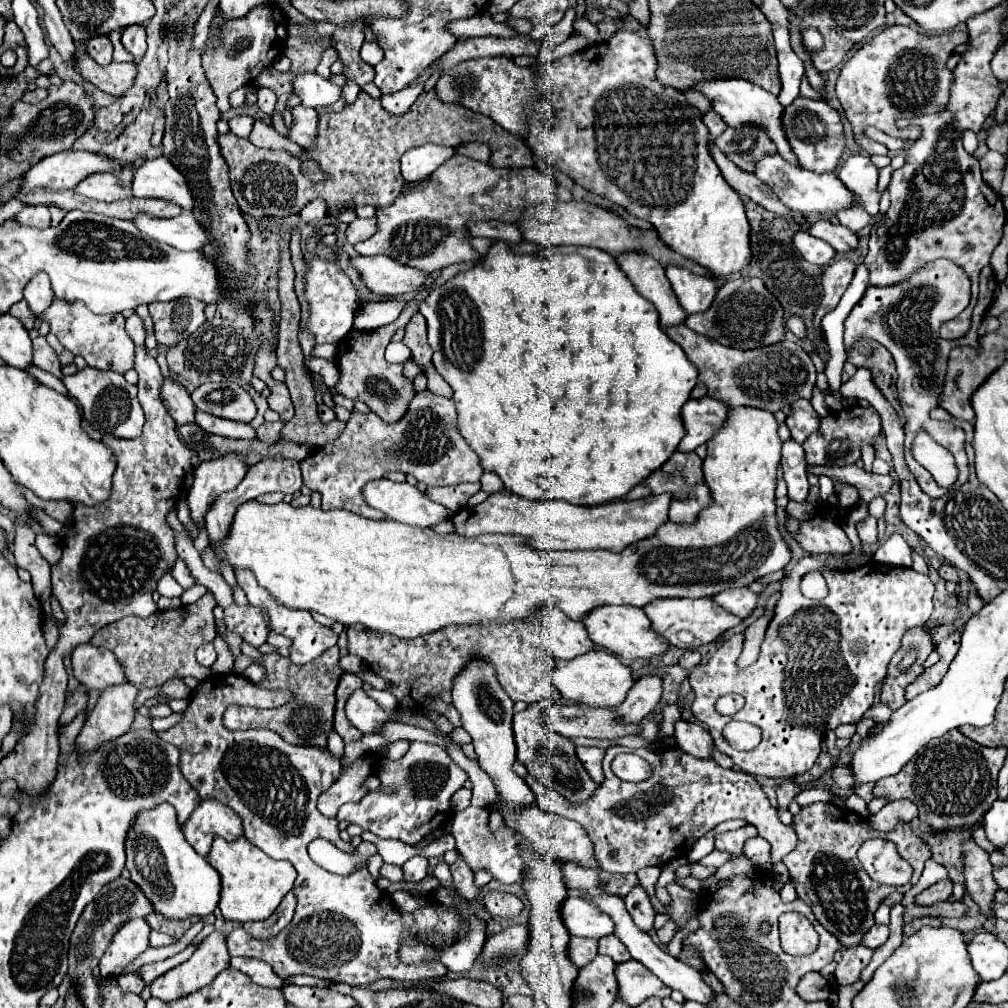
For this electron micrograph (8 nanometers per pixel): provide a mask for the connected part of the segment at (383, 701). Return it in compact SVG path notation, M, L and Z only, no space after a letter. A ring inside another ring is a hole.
M370 689L368 691L372 697L376 697L376 703L380 705L380 707L384 707L386 711L390 711L390 709L396 709L398 707L398 703L396 703L396 699L394 699L394 695L390 693L390 691L380 691L380 689Z

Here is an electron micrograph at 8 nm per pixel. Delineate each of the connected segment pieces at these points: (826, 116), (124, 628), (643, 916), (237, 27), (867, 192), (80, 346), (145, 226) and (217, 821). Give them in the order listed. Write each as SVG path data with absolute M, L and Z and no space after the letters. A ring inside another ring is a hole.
M798 97L790 107L786 107L782 123L790 139L790 145L804 169L814 173L836 171L840 155L846 147L846 139L844 139L844 127L840 115L826 101L812 101L806 97Z
M208 591L194 605L186 605L174 611L156 611L146 619L126 617L116 623L110 623L98 629L98 633L92 637L90 643L110 649L116 655L118 663L122 663L128 683L134 683L138 689L158 687L166 679L172 677L184 679L188 675L204 681L206 675L210 675L212 671L198 665L196 649L202 643L214 641L216 637L216 625L212 615L214 607L216 607L214 595Z
M636 885L626 895L624 905L626 905L626 911L630 913L630 917L634 919L634 925L638 925L638 929L648 933L652 929L652 925L654 925L654 915L656 915L648 893L640 885Z
M262 5L248 11L242 19L232 19L224 27L226 37L224 43L214 51L202 53L202 67L206 71L206 79L210 81L214 95L218 97L218 107L226 111L228 95L244 85L254 83L254 79L274 63L274 59L280 59L282 43L286 41L286 17L276 5Z
M852 155L840 169L840 181L862 199L864 211L872 217L878 215L880 193L878 193L878 167L870 161L868 155Z
M54 297L52 305L36 319L46 321L50 325L50 331L58 337L58 341L74 355L84 357L90 367L110 369L116 373L126 373L128 369L134 367L134 343L124 331L126 319L120 313L96 315L88 311L84 303L66 303L64 299Z
M140 213L134 223L144 235L160 243L168 243L180 251L202 251L210 241L206 229L202 229L192 213L182 213L174 219L154 219L146 213Z
M208 799L198 805L198 809L184 825L184 837L198 855L206 857L210 853L214 837L222 837L226 841L244 837L242 819L230 807Z

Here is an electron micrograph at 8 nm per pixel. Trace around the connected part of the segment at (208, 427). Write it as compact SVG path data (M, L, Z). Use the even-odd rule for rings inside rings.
M196 411L196 425L208 433L220 435L220 437L234 437L234 439L254 439L256 437L256 431L246 423L218 419L218 417L206 415L202 411Z

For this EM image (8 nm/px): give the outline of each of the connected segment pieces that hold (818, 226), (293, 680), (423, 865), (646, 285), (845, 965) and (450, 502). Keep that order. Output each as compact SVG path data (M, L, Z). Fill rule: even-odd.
M820 219L820 221L812 223L808 233L830 243L840 255L854 251L858 247L858 239L860 239L858 233L854 233L848 227L842 227L842 225L832 225L828 219Z
M246 642L241 644L241 652L249 657L254 657L266 667L266 679L260 683L266 689L290 689L294 693L294 701L280 707L280 709L254 709L254 707L228 707L224 711L224 727L226 729L270 729L278 733L284 741L296 743L296 745L318 745L324 747L328 733L334 729L334 691L338 685L340 675L344 673L338 665L340 649L338 645L330 647L330 651L322 653L318 659L306 663L306 665L294 665L288 657L282 657L278 653L262 655L260 651Z
M414 857L410 861L406 861L406 865L402 865L402 871L404 871L404 881L406 883L418 883L426 877L426 871L428 871L428 859L424 857Z
M622 253L616 257L620 269L626 273L626 277L632 281L636 291L654 303L654 307L660 313L660 325L672 327L678 323L684 323L686 315L680 307L670 281L664 275L664 269L658 261L654 261L650 255L644 253Z
M858 945L858 947L850 947L850 949L842 949L842 961L838 963L834 977L838 985L848 985L858 981L860 971L870 963L872 953L868 947Z
M460 483L460 485L452 485L452 487L428 487L426 495L436 501L442 503L444 507L448 507L450 511L458 511L462 507L466 507L468 499L480 489L480 483Z

